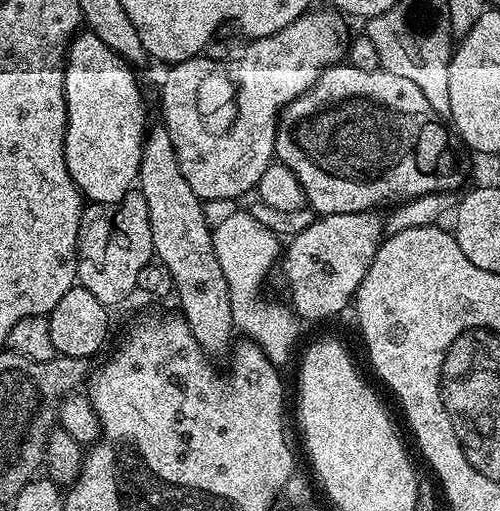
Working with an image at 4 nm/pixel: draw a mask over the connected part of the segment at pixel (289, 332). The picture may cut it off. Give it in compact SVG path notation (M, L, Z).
M245 209L229 214L218 225L216 223L211 238L225 283L228 284L230 310L236 330L243 331L248 340L259 345L271 362L282 365L288 361L299 337L300 322L290 306L265 301L261 297L263 285L281 257L280 238Z

